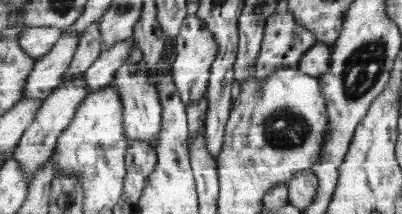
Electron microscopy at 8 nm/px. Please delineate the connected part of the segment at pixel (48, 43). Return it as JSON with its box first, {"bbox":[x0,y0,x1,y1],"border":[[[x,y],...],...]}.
{"bbox":[20,28,63,60],"border":[[[28,28],[20,35],[20,47],[31,58],[36,60],[47,56],[62,38],[63,30],[60,28]]]}

